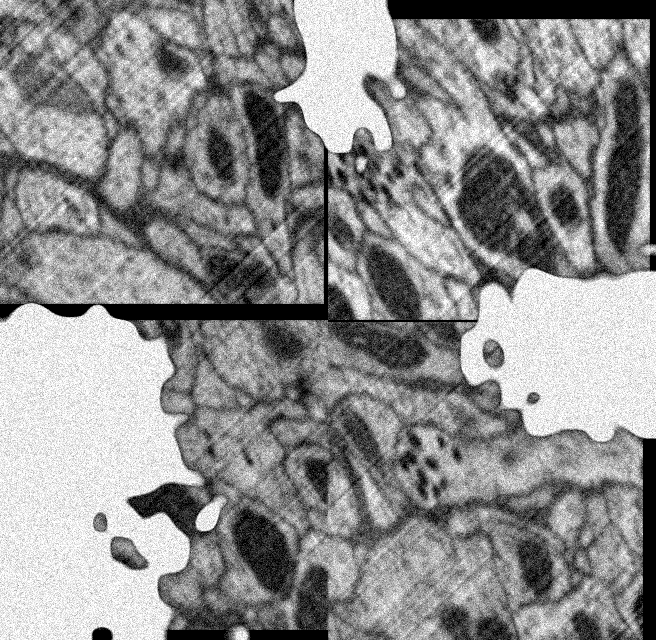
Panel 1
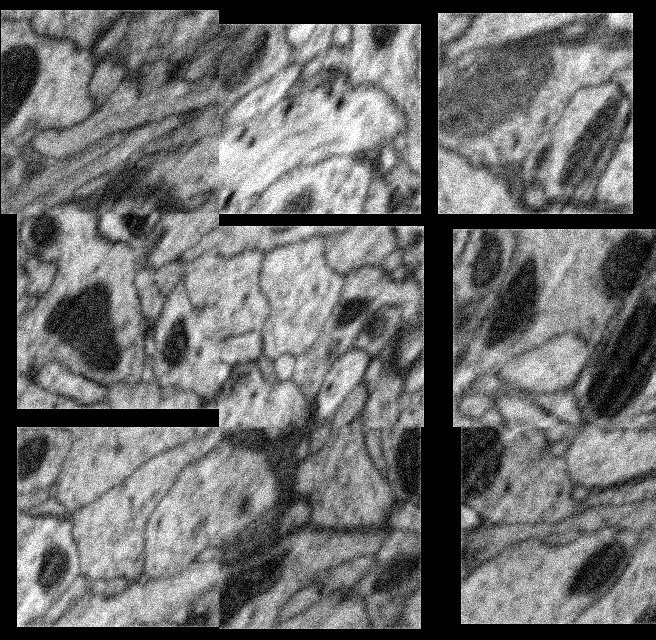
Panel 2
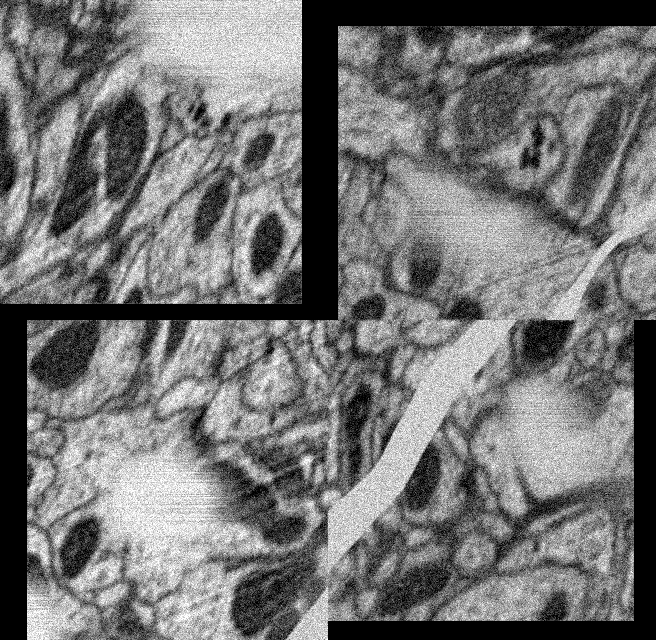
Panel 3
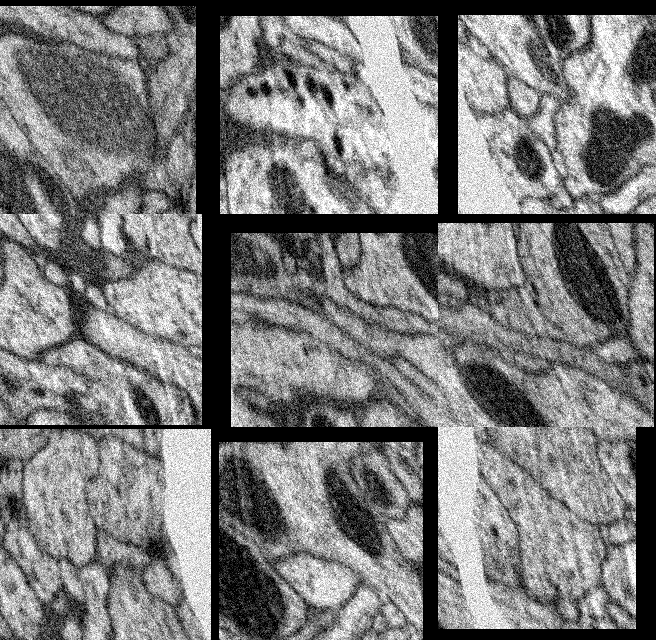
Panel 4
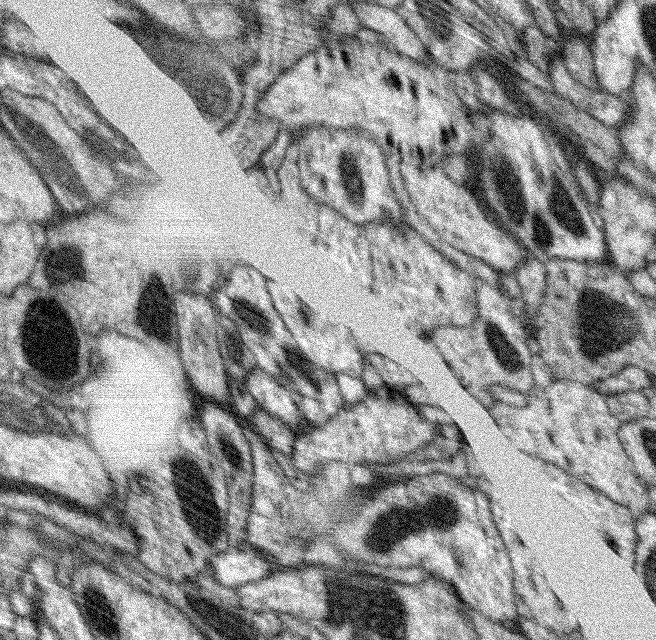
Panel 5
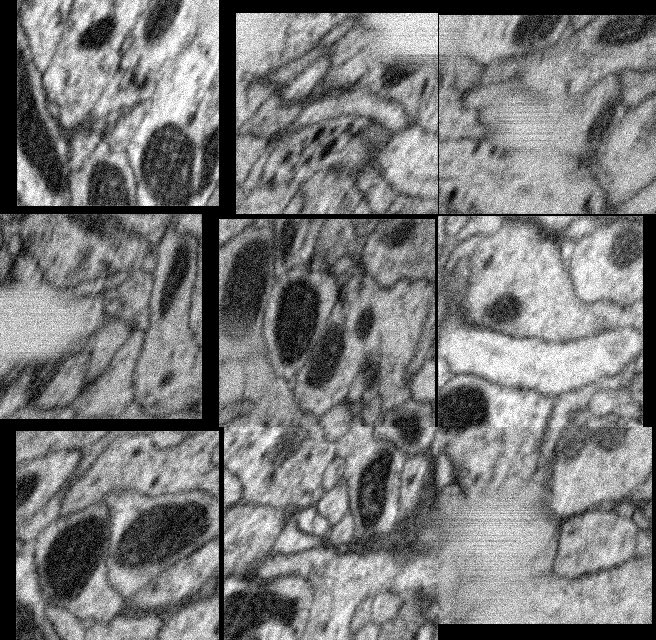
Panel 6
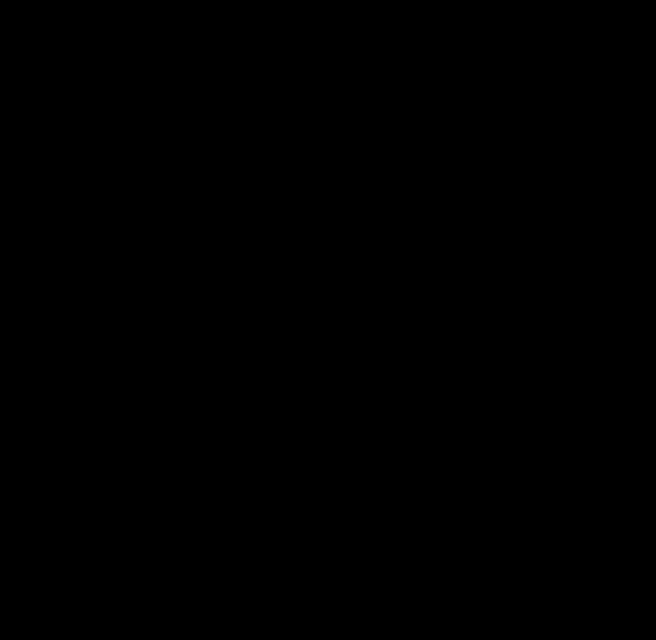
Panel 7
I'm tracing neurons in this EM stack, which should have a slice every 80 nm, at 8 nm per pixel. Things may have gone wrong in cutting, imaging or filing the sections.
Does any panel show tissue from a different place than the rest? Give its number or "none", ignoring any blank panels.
none

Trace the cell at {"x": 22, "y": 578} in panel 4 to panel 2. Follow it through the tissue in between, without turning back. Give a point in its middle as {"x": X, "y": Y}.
{"x": 349, "y": 370}

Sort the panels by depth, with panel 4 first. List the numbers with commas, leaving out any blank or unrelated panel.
4, 2, 5, 3, 1, 6

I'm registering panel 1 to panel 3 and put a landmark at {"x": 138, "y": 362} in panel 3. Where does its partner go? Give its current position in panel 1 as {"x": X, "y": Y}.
{"x": 206, "y": 356}

